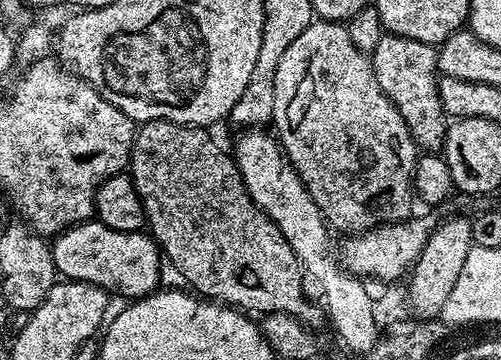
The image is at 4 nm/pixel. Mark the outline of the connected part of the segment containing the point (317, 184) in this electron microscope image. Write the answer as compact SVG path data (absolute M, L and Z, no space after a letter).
M316 19L281 54L273 86L273 132L327 224L336 224L343 234L366 232L388 222L402 222L412 215L417 145L401 114L397 114L397 108L377 83L368 55L349 42L346 23Z

